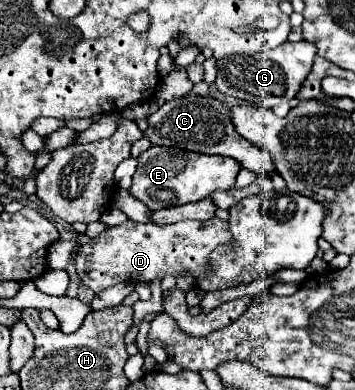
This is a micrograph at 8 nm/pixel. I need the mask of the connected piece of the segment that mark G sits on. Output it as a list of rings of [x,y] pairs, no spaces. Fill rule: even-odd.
[[[298,41],[258,53],[258,55],[232,55],[218,61],[218,77],[216,87],[220,93],[242,99],[246,103],[254,103],[260,107],[274,107],[278,105],[278,99],[292,99],[306,75],[312,69],[314,57],[316,57],[316,45],[310,41]]]

